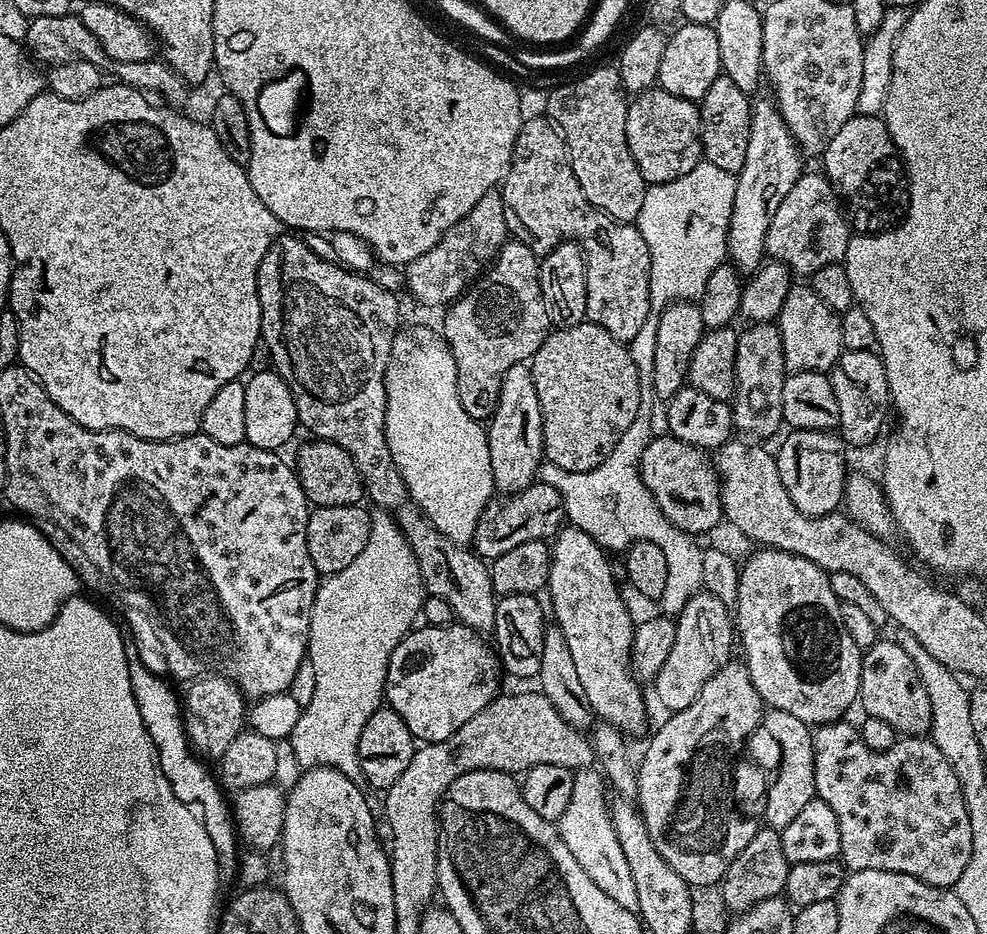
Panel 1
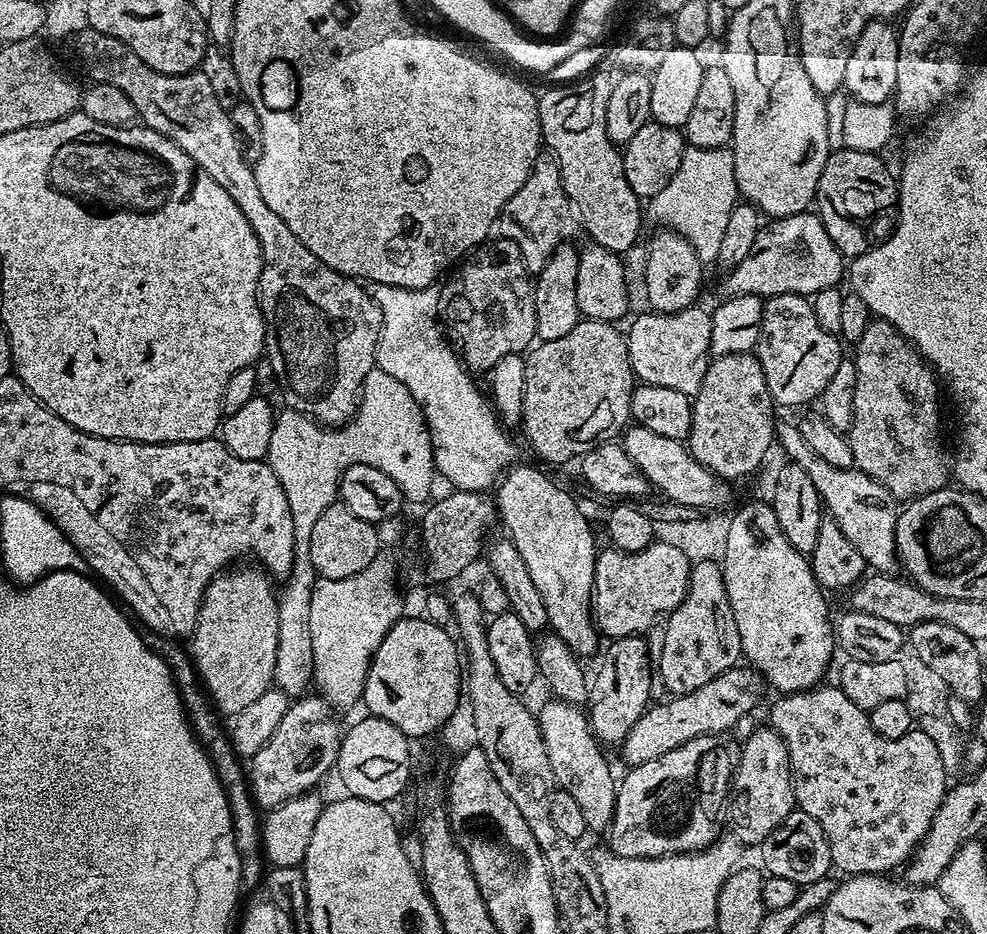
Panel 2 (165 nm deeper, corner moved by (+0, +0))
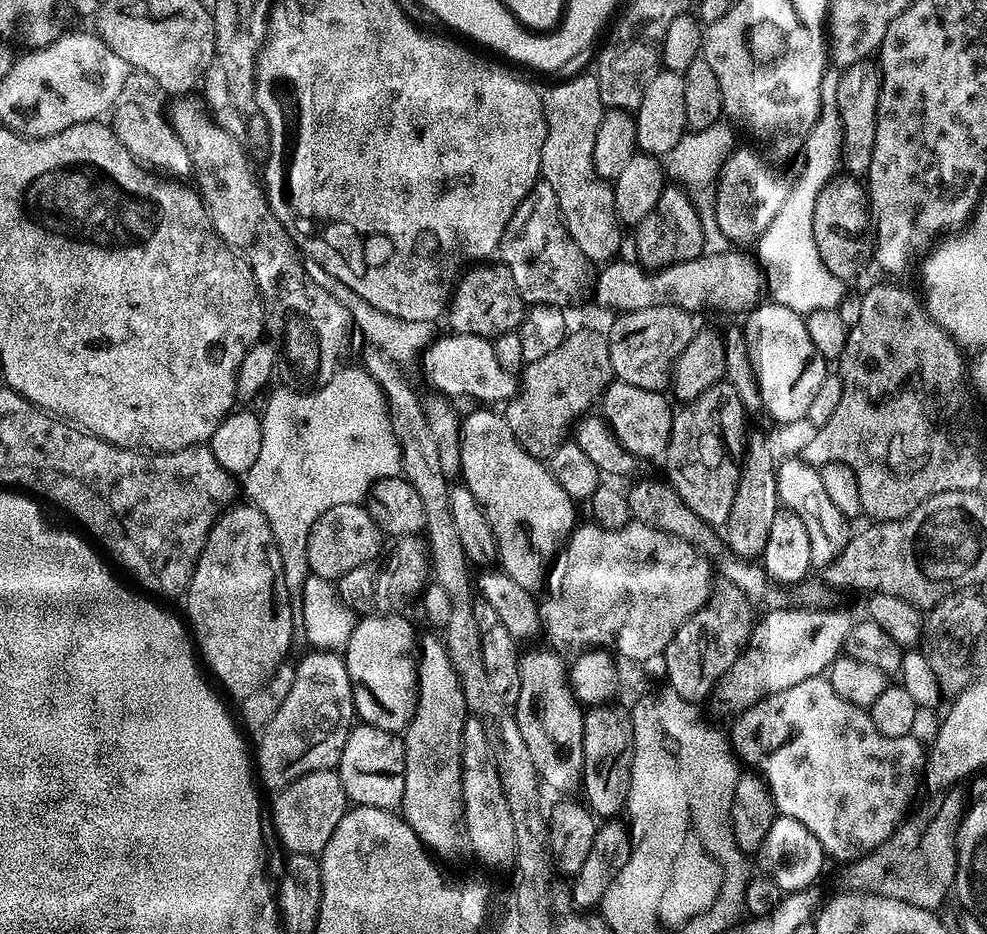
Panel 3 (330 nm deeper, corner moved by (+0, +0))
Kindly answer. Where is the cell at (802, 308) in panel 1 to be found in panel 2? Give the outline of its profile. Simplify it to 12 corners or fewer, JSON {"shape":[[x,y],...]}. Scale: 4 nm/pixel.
{"shape":[[767,297],[754,354],[773,401],[819,398],[842,359],[809,297]]}

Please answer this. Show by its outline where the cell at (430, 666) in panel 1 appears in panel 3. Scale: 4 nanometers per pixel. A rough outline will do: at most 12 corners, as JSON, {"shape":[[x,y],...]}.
{"shape":[[404,614],[357,619],[352,706],[378,730],[416,716],[418,636]]}

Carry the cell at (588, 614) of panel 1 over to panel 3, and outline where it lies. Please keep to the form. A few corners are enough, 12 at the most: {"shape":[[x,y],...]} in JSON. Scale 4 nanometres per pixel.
{"shape":[[488,406],[460,426],[463,487],[502,570],[539,590],[577,505]]}

